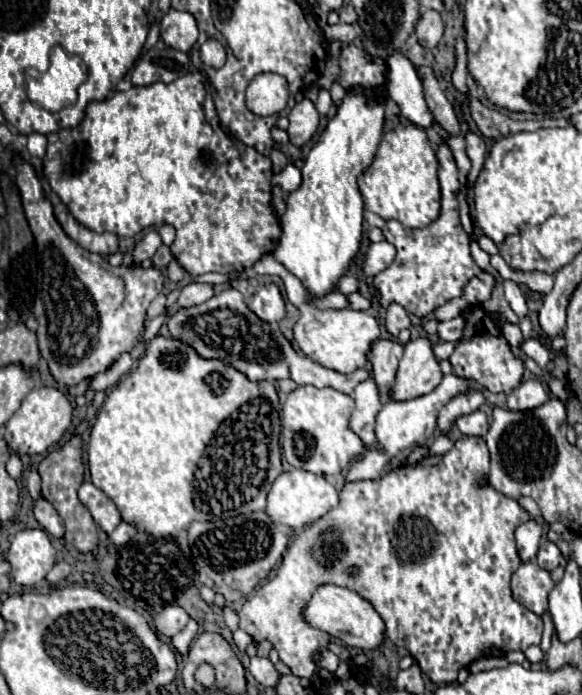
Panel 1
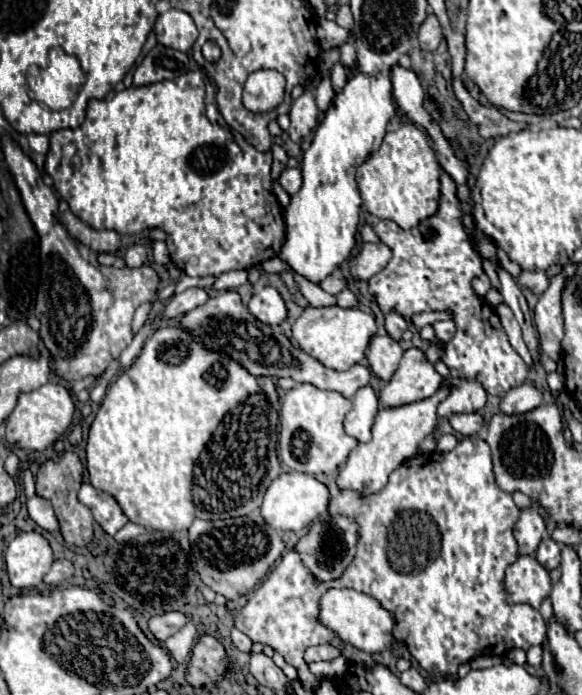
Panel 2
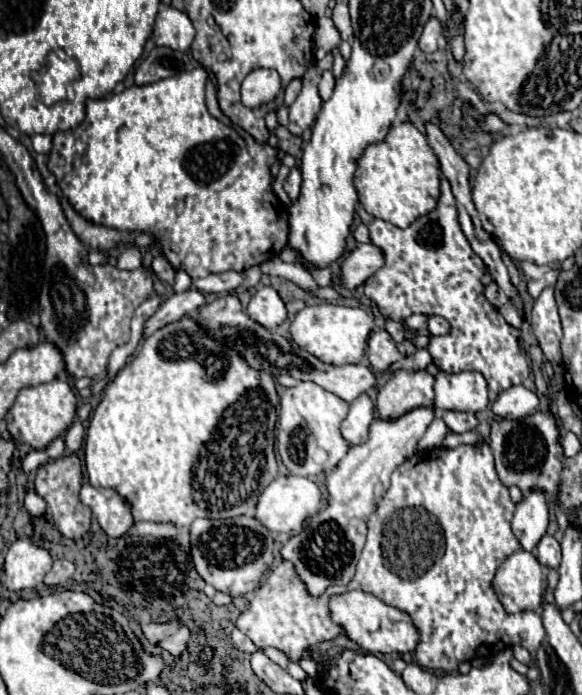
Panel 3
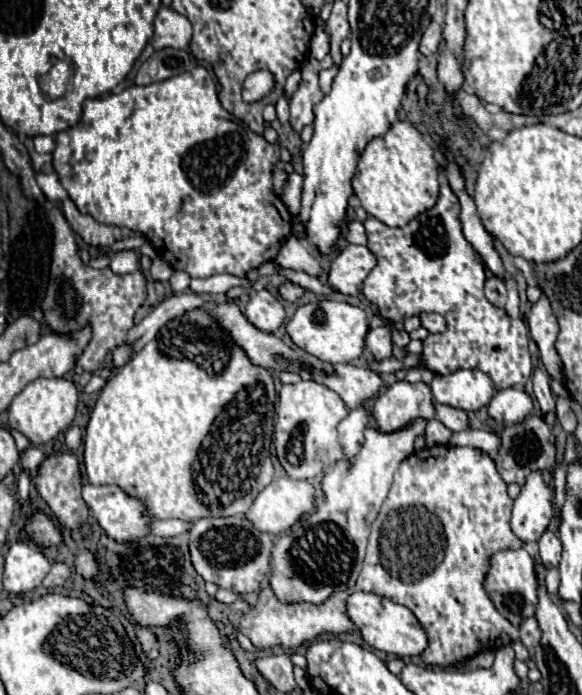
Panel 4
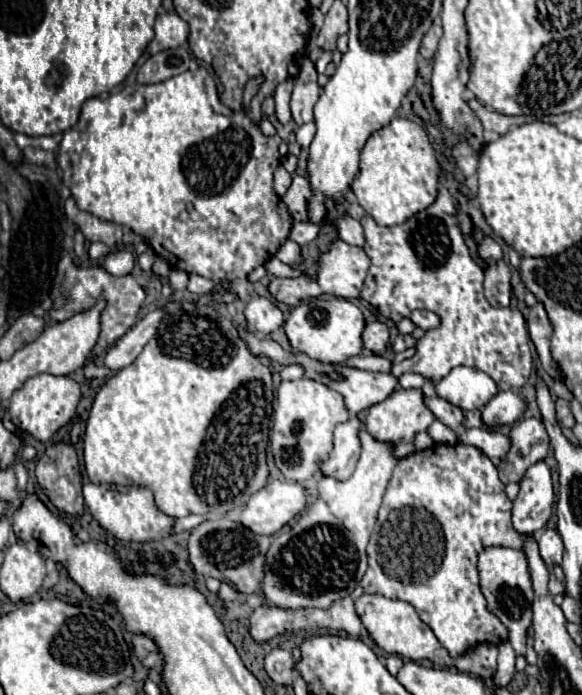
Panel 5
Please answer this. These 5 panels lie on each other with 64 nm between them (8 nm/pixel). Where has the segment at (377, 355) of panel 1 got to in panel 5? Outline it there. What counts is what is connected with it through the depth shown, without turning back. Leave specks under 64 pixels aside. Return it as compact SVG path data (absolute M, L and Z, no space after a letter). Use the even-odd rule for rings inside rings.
M374 320L374 322L366 322L366 328L364 328L364 334L362 334L362 342L364 342L364 348L372 350L374 354L380 354L386 350L386 344L388 344L388 326L380 320Z

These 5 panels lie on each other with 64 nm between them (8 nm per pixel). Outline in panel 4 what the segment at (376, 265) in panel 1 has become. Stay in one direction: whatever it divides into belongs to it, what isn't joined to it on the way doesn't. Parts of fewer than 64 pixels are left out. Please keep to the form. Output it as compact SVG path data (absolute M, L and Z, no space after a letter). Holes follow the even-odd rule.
M348 244L332 260L326 276L326 286L344 296L358 296L362 282L374 268L374 264L376 258L366 246Z

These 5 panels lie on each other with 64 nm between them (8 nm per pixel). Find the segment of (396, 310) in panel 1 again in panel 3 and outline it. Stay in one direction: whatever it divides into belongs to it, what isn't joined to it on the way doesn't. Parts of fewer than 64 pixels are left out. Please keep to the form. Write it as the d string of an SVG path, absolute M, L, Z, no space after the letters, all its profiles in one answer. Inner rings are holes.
M386 320L386 330L388 330L388 334L392 336L392 340L394 342L404 342L406 340L406 336L404 336L404 332L406 332L406 328L404 328L404 324L400 324L400 322L394 322L394 320Z

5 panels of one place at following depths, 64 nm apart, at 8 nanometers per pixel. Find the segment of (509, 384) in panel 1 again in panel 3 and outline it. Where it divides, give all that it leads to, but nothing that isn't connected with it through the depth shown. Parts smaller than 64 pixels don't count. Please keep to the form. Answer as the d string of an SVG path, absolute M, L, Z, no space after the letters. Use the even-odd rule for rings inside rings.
M444 176L440 178L440 190L438 206L426 216L420 216L406 230L384 220L372 220L368 224L372 244L384 254L384 266L366 280L364 294L376 302L384 318L388 318L388 312L444 316L452 330L444 336L430 336L428 352L432 362L442 372L450 374L476 370L486 378L488 388L494 394L500 394L530 378L530 358L524 352L522 330L510 326L484 298L484 286L480 280L486 266L462 234L456 198Z

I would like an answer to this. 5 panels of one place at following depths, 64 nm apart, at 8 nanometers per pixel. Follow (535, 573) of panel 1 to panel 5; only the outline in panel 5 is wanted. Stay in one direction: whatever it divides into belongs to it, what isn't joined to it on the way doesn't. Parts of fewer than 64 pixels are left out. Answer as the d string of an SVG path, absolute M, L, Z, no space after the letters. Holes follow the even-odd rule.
M490 546L484 548L478 554L478 576L480 576L480 588L488 602L488 610L504 622L508 628L508 642L512 644L516 654L526 654L526 630L532 624L532 584L528 576L528 564L522 554L522 550L504 548L504 546Z

